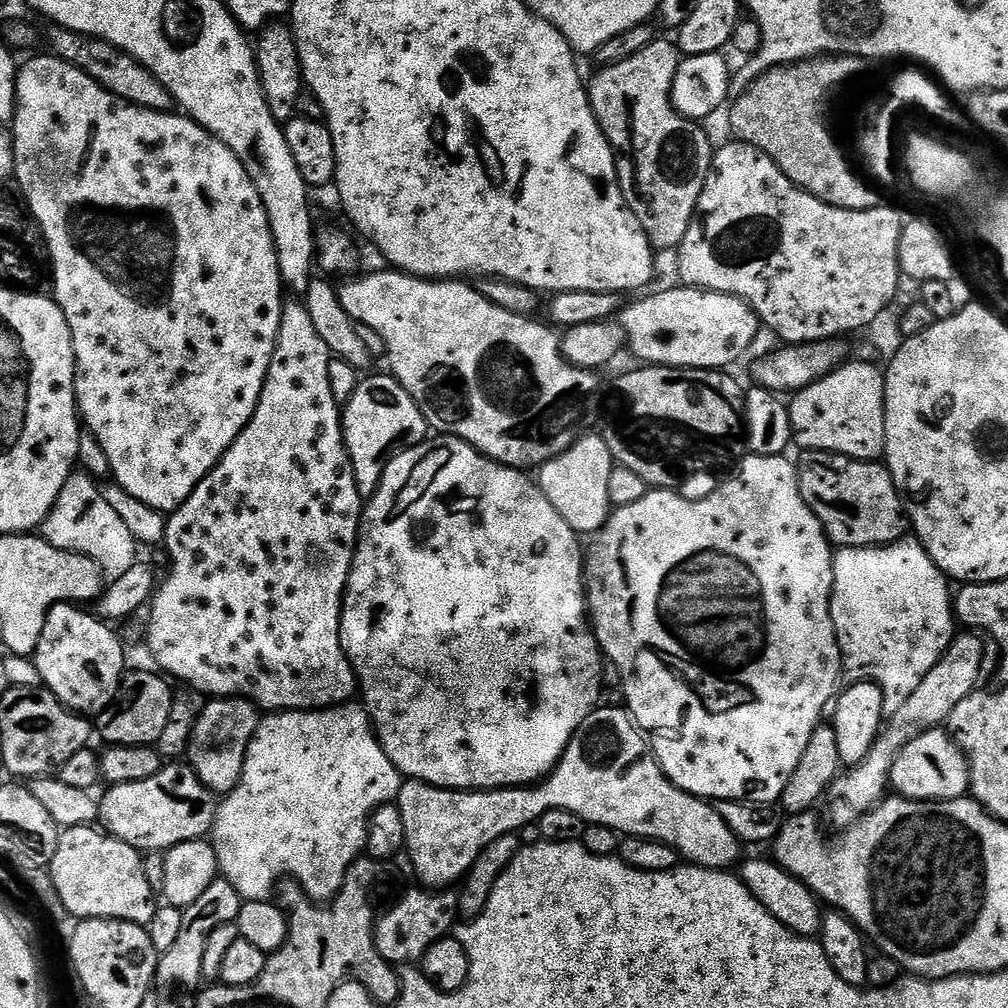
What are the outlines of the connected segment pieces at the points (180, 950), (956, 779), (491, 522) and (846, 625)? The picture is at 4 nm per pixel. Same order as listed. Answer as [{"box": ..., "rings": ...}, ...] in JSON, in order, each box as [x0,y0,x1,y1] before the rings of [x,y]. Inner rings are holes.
[{"box":[154,878,241,997],"rings":[[[218,878],[190,907],[183,909],[184,917],[177,940],[171,944],[170,950],[159,953],[156,962],[154,984],[158,992],[160,988],[161,997],[176,996],[179,992],[188,992],[191,988],[201,987],[202,958],[206,955],[206,942],[210,934],[218,930],[218,926],[235,922],[240,913],[241,903],[238,890],[234,890],[234,886],[230,886],[228,880]]]},{"box":[890,731,969,800],"rings":[[[947,731],[924,732],[896,755],[890,784],[907,800],[953,800],[969,791],[968,758]]]},{"box":[340,435,602,790],"rings":[[[441,435],[439,438],[425,439],[423,444],[408,448],[405,452],[398,452],[391,457],[384,471],[384,477],[380,480],[380,487],[375,494],[363,505],[360,517],[360,534],[356,538],[356,552],[352,555],[352,569],[348,571],[348,584],[344,587],[344,607],[340,609],[340,645],[346,654],[346,658],[352,663],[356,671],[358,692],[362,697],[364,708],[368,712],[368,719],[372,722],[372,728],[380,739],[382,750],[394,762],[394,766],[400,771],[401,777],[408,780],[419,780],[422,784],[433,784],[435,788],[451,788],[453,790],[487,790],[490,788],[518,788],[532,786],[545,779],[548,773],[556,767],[560,757],[563,756],[566,746],[574,738],[578,726],[586,722],[586,718],[595,712],[601,703],[600,692],[602,685],[602,653],[600,645],[596,642],[596,633],[590,627],[590,617],[586,611],[586,597],[584,594],[584,552],[581,537],[550,506],[550,498],[542,494],[539,483],[532,480],[527,471],[511,468],[505,464],[499,464],[496,460],[484,456],[477,448],[470,446],[466,441],[459,440],[456,436]]]},{"box":[832,538,958,717],"rings":[[[915,538],[874,548],[841,548],[833,555],[832,624],[840,644],[843,663],[860,682],[875,682],[884,692],[885,717],[898,714],[902,702],[918,690],[922,678],[934,670],[958,632],[954,596],[948,593],[949,577],[941,572],[930,554]]]}]

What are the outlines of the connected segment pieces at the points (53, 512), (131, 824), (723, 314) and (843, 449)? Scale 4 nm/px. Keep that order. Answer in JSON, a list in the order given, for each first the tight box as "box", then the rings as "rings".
[{"box":[42,470,138,581],"rings":[[[83,470],[73,471],[72,476],[66,478],[66,486],[62,486],[58,502],[54,502],[43,522],[42,535],[50,546],[76,552],[91,563],[93,560],[108,575],[109,581],[122,578],[122,574],[126,574],[126,570],[138,562],[138,545],[126,522],[122,522],[114,506],[106,502],[101,485]]]},{"box":[98,762,217,854],"rings":[[[184,762],[165,763],[154,778],[113,784],[107,791],[98,800],[98,820],[103,831],[109,836],[117,836],[141,854],[163,854],[187,840],[205,839],[216,820],[217,797],[196,776],[196,771]]]},{"box":[618,286,762,369],"rings":[[[675,286],[665,292],[656,292],[653,296],[641,295],[619,313],[618,323],[624,330],[627,347],[637,356],[637,361],[648,366],[665,368],[715,368],[727,369],[752,343],[756,335],[762,332],[762,325],[756,311],[744,300],[736,296],[727,296],[721,292],[707,292],[704,288]]]},{"box":[788,362,884,462],"rings":[[[845,362],[795,393],[788,404],[795,447],[810,452],[833,452],[851,460],[876,462],[884,455],[884,372],[876,364]]]}]

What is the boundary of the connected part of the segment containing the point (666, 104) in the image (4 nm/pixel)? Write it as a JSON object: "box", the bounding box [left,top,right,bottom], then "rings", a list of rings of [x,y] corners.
{"box":[586,38,714,250],"rings":[[[658,38],[646,46],[646,50],[638,50],[638,54],[626,58],[626,62],[601,67],[600,73],[586,84],[588,101],[592,104],[596,120],[612,151],[616,153],[616,177],[624,203],[634,218],[638,218],[646,238],[656,250],[679,249],[680,243],[686,238],[686,230],[690,230],[692,219],[696,216],[698,198],[702,198],[714,155],[714,144],[700,129],[703,127],[697,121],[685,118],[672,105],[672,87],[681,59],[682,53],[671,39]]]}

